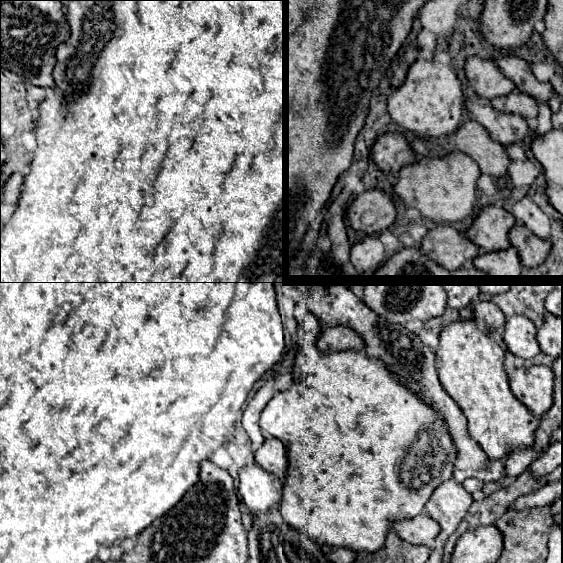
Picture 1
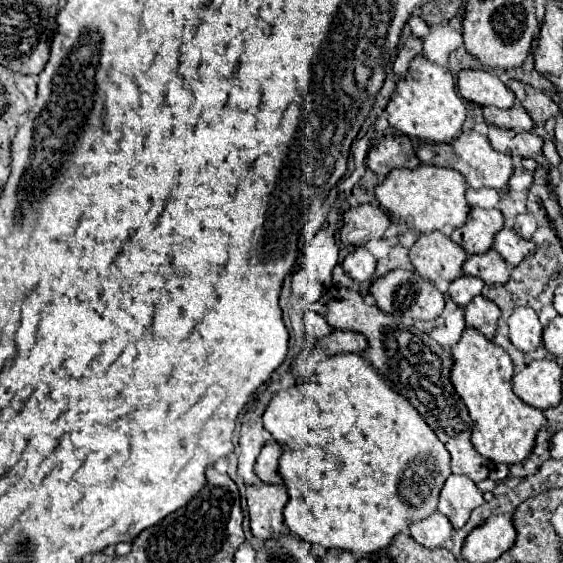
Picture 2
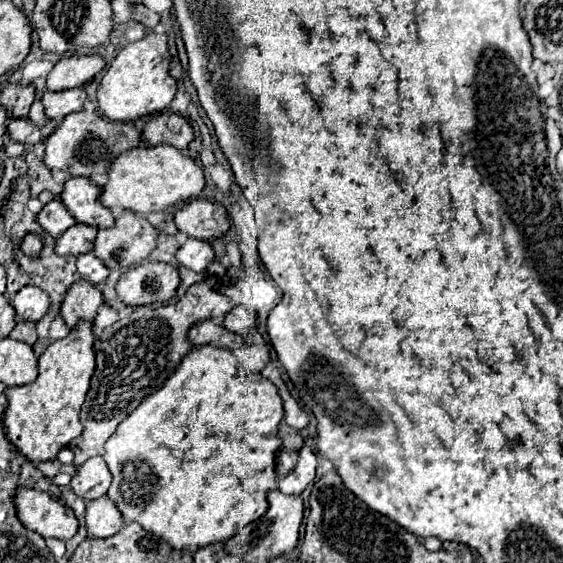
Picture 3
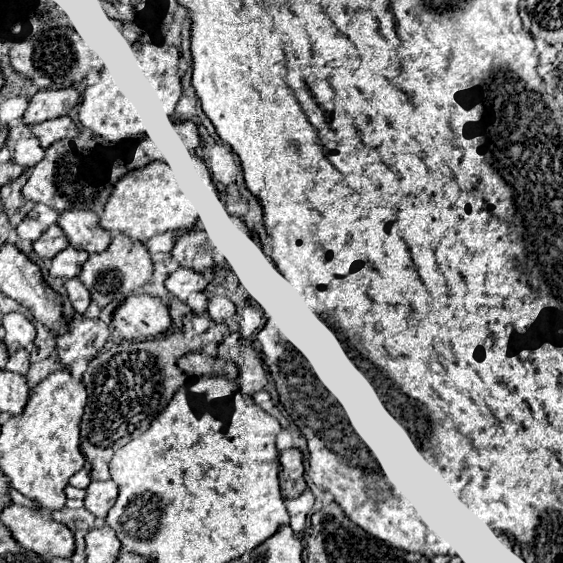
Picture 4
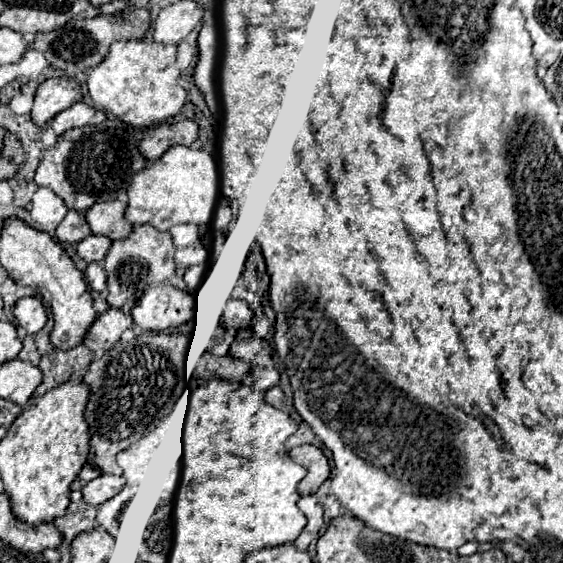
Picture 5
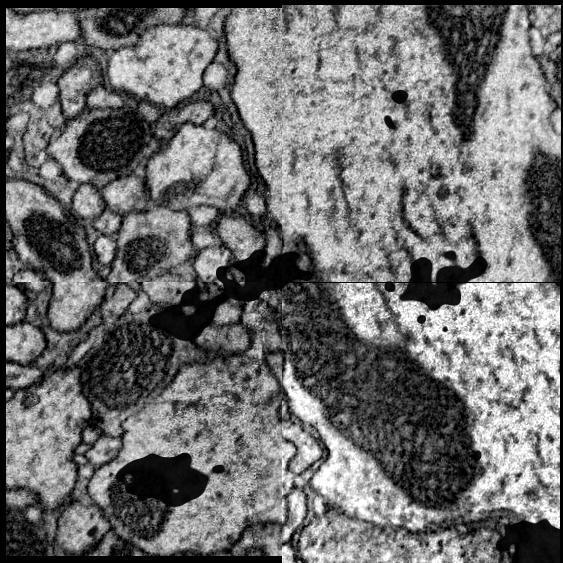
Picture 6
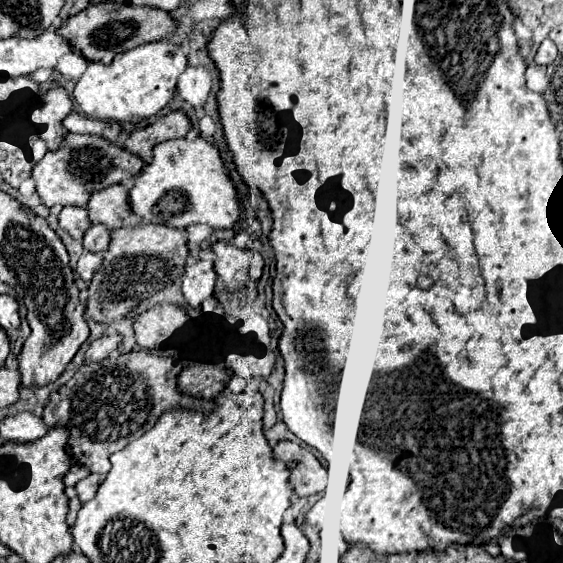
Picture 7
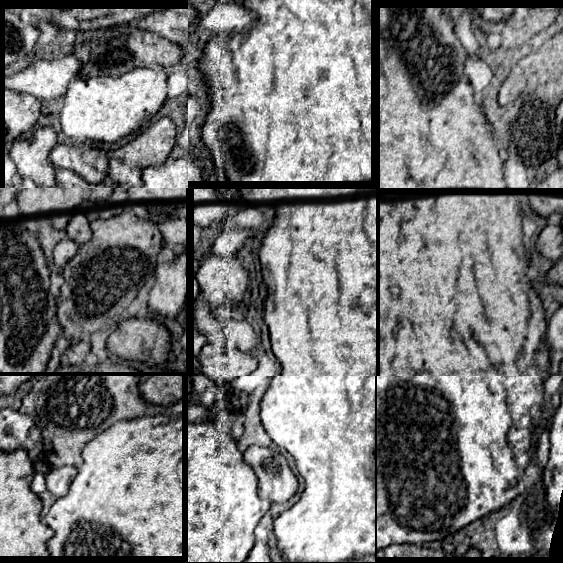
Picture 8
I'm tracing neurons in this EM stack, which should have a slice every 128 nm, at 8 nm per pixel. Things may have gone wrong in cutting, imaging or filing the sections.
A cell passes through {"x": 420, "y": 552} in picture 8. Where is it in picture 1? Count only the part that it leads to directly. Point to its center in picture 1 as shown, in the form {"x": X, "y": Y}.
{"x": 201, "y": 536}

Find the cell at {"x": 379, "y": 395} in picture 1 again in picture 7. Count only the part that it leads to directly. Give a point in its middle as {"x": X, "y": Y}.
{"x": 198, "y": 493}

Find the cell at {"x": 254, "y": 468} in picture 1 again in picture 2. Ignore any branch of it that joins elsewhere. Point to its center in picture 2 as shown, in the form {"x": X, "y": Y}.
{"x": 265, "y": 502}

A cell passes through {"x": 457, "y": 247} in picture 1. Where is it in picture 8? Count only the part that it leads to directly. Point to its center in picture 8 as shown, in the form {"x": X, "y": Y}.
{"x": 104, "y": 278}

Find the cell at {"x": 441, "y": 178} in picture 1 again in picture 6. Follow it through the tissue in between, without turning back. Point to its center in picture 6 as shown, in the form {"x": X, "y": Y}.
{"x": 200, "y": 167}

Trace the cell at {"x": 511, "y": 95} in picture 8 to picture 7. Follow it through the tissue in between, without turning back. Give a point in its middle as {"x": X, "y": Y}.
{"x": 548, "y": 52}

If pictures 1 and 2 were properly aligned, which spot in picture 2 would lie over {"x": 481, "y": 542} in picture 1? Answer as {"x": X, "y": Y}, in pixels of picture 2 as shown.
{"x": 483, "y": 538}

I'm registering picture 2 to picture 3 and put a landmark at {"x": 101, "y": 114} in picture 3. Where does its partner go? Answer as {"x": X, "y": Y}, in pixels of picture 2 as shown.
{"x": 465, "y": 133}

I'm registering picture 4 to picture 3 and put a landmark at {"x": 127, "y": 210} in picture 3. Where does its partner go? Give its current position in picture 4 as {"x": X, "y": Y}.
{"x": 117, "y": 236}

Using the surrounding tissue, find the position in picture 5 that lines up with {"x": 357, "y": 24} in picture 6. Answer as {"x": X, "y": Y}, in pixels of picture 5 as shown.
{"x": 339, "y": 42}

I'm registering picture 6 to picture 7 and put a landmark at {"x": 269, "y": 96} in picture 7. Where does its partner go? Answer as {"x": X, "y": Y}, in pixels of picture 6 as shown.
{"x": 285, "y": 78}

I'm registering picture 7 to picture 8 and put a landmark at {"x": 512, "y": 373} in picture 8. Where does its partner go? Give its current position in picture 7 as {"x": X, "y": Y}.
{"x": 558, "y": 362}

